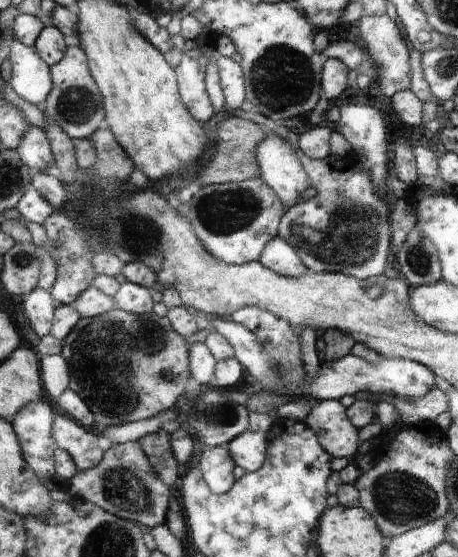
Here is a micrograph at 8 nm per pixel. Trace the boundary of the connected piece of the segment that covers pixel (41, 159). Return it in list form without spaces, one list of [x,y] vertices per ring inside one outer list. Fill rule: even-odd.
[[[39,126],[29,128],[17,150],[22,155],[23,161],[34,169],[34,172],[46,171],[49,164],[56,163],[48,133]]]

